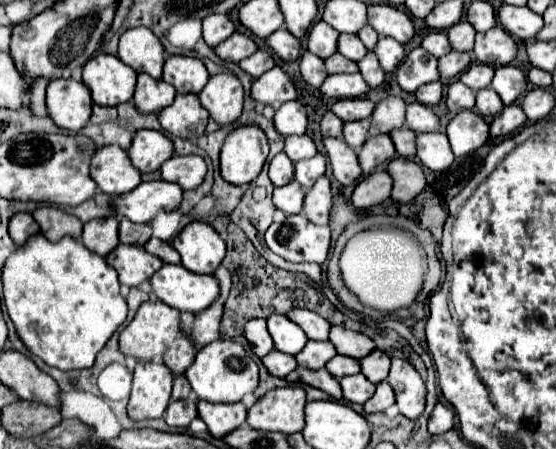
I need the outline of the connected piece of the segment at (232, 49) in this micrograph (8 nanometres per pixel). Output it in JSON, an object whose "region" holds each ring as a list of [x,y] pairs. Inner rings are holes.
{"region":[[[234,32],[230,38],[226,38],[222,44],[218,44],[214,48],[216,56],[226,62],[240,62],[240,60],[252,56],[256,50],[258,50],[258,46],[252,42],[252,38],[248,38],[242,32]]]}

